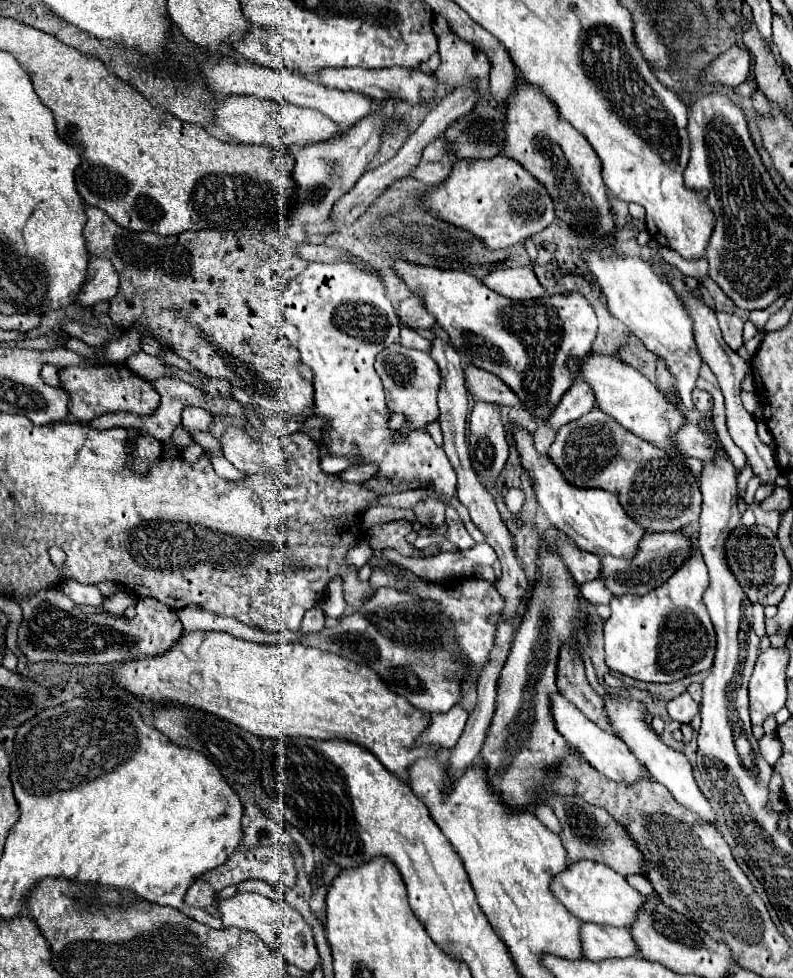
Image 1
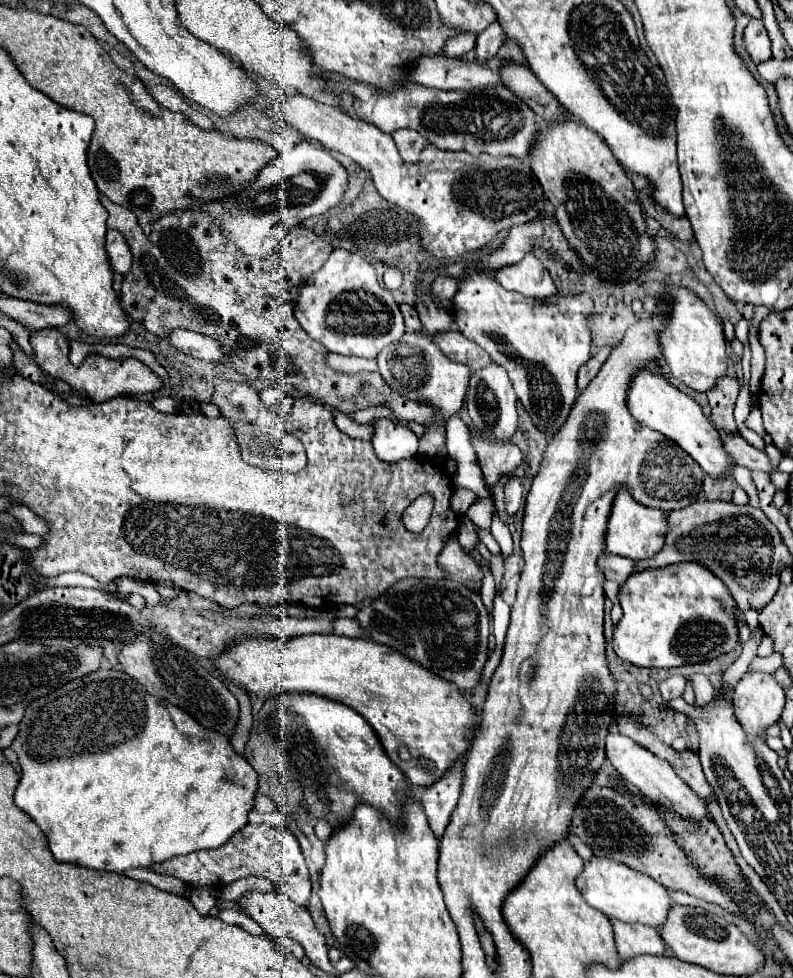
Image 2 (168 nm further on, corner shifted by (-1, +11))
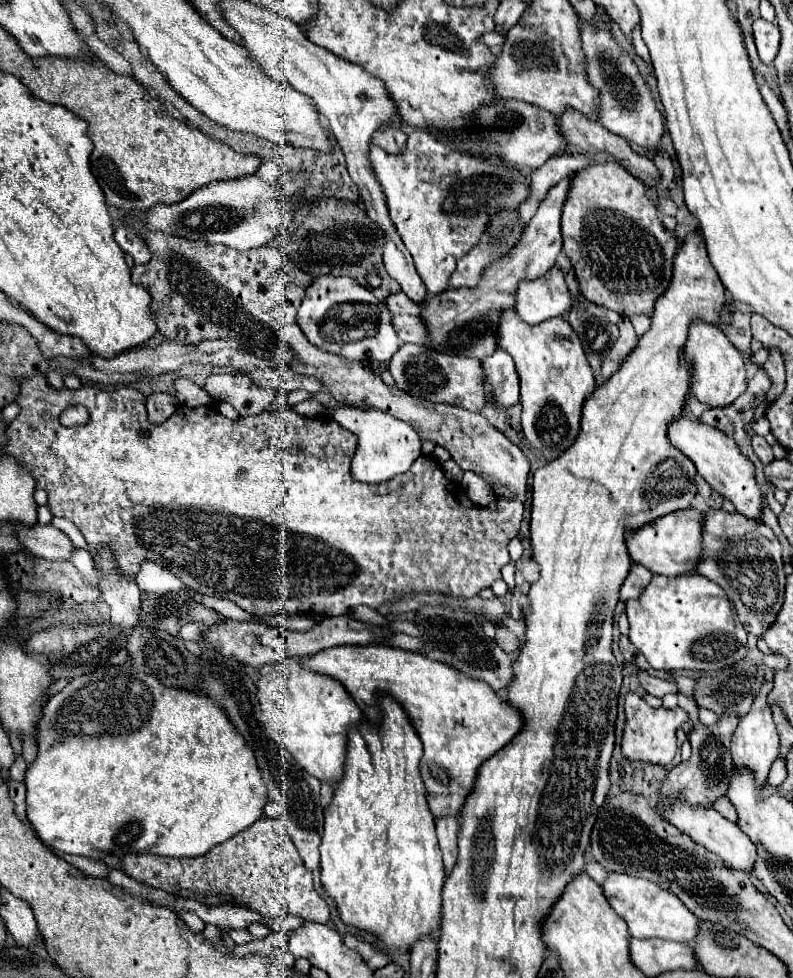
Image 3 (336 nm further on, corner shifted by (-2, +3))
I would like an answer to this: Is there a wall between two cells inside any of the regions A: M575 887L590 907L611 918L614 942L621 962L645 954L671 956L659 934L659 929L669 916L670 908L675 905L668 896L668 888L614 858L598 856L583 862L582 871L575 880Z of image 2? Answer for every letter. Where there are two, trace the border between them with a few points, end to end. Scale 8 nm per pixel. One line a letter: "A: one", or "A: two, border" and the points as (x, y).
A: two, border (611, 919), (617, 918), (624, 922), (648, 924), (658, 930)

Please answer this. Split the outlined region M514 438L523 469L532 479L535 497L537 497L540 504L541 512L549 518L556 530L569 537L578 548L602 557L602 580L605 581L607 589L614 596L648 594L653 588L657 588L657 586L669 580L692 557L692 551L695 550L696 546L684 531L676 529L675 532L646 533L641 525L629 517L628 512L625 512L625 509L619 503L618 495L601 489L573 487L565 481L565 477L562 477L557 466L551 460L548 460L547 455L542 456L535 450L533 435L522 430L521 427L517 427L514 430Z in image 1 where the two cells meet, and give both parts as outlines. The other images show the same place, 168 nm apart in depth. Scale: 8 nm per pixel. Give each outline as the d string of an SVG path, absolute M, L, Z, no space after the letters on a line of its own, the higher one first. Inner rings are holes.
M517 427L514 438L523 469L532 479L541 512L549 518L556 530L569 537L581 550L599 557L609 555L618 559L633 559L637 555L646 531L625 512L618 495L601 489L573 487L565 481L547 455L542 456L535 450L533 435Z
M680 529L675 532L646 533L633 559L618 559L609 555L602 557L602 580L614 596L648 594L653 588L669 580L692 557L695 548L692 539Z

